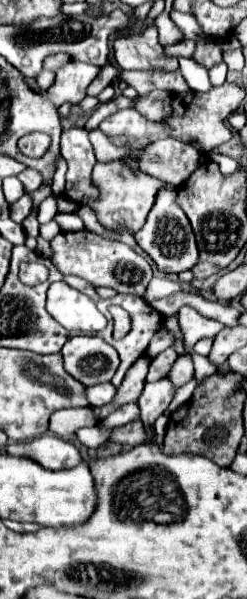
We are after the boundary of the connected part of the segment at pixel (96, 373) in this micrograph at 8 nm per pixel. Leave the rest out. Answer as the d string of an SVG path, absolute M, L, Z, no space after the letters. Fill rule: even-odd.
M72 337L62 349L64 369L86 387L112 381L118 369L118 353L100 337Z

